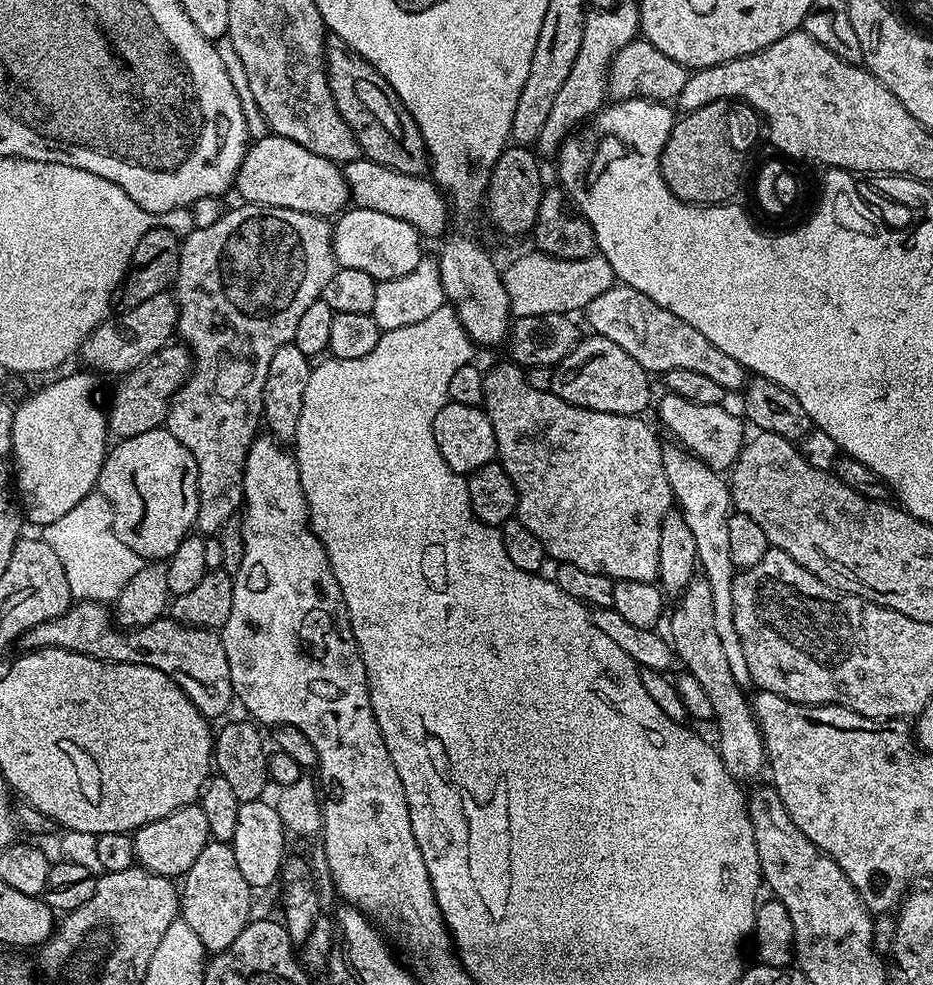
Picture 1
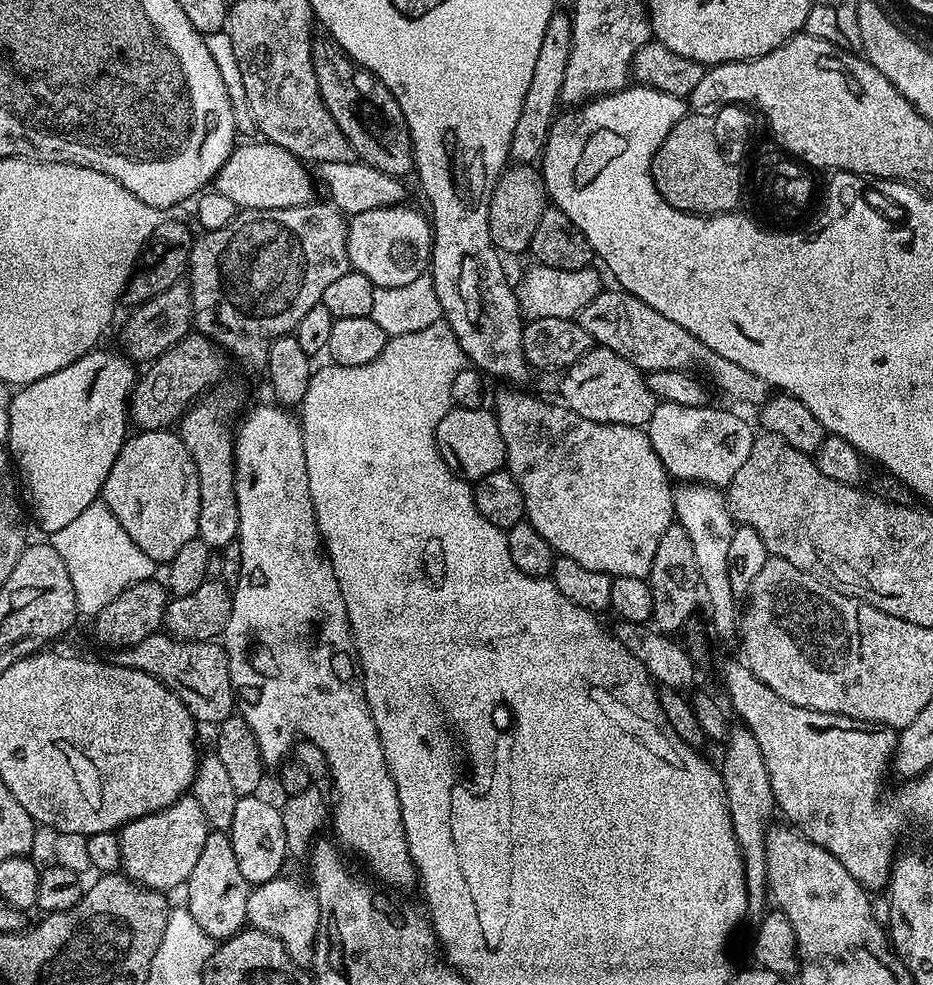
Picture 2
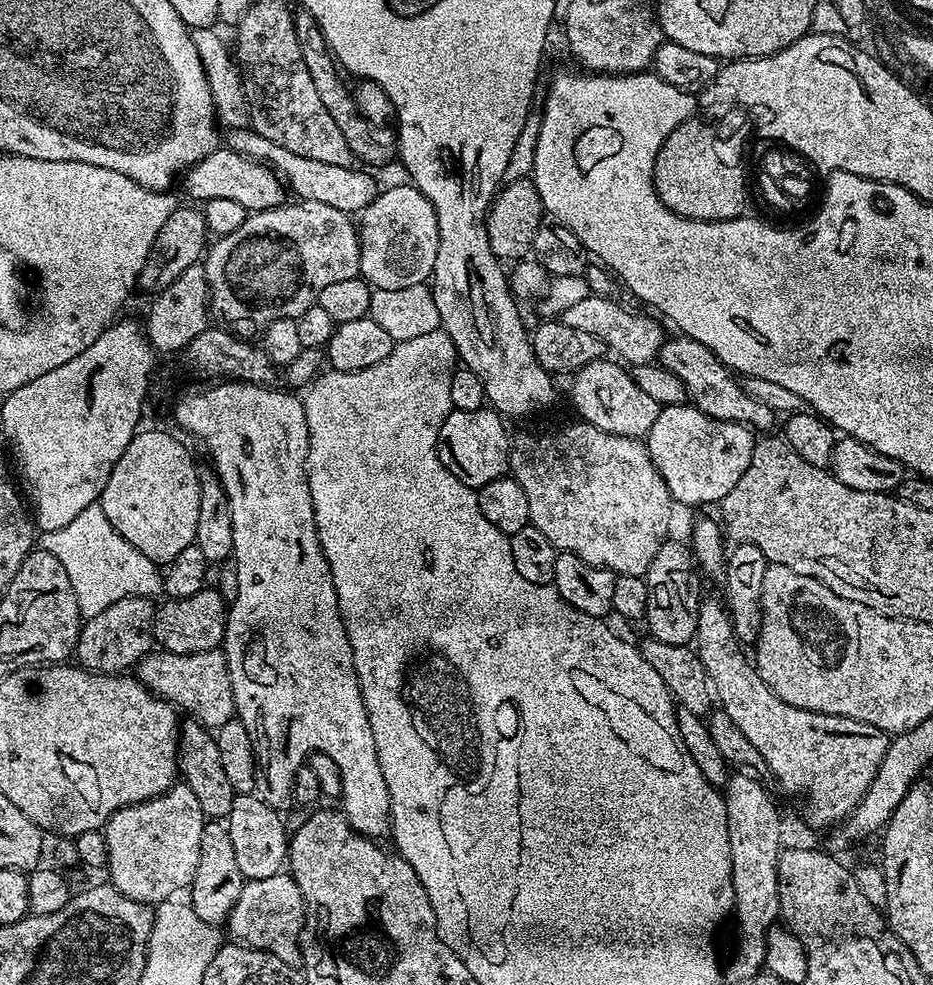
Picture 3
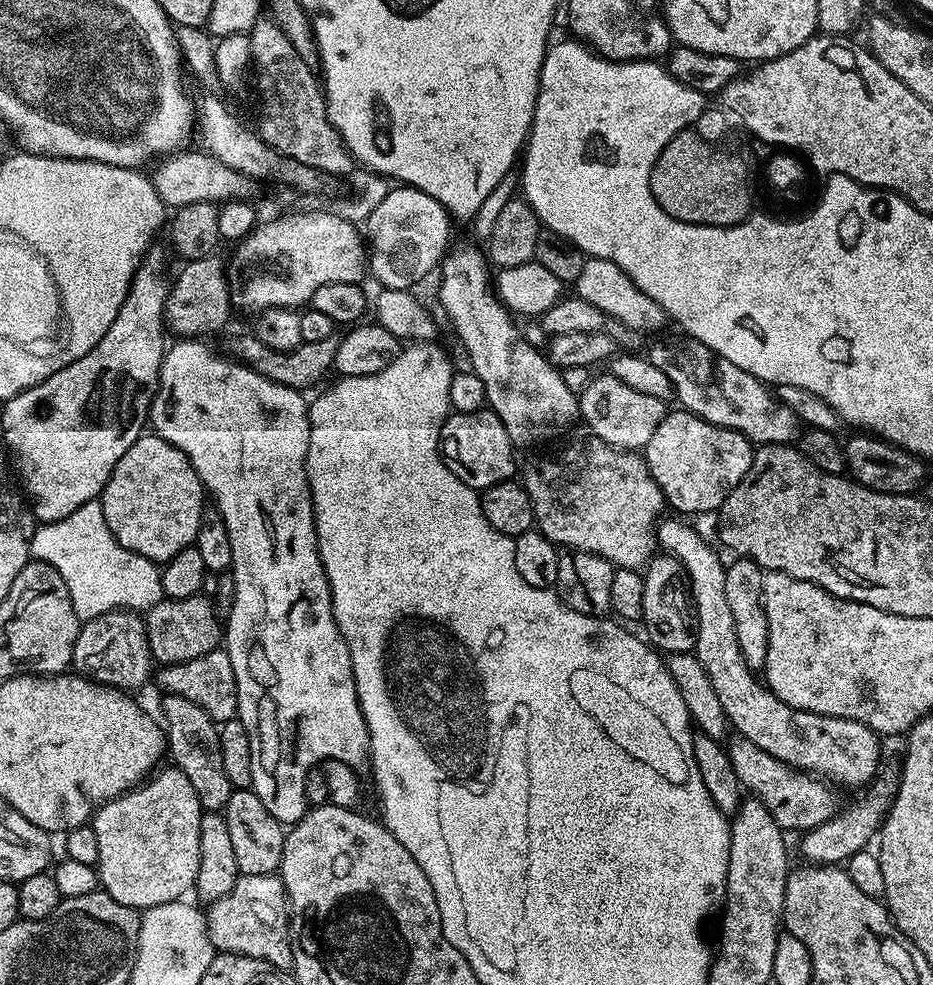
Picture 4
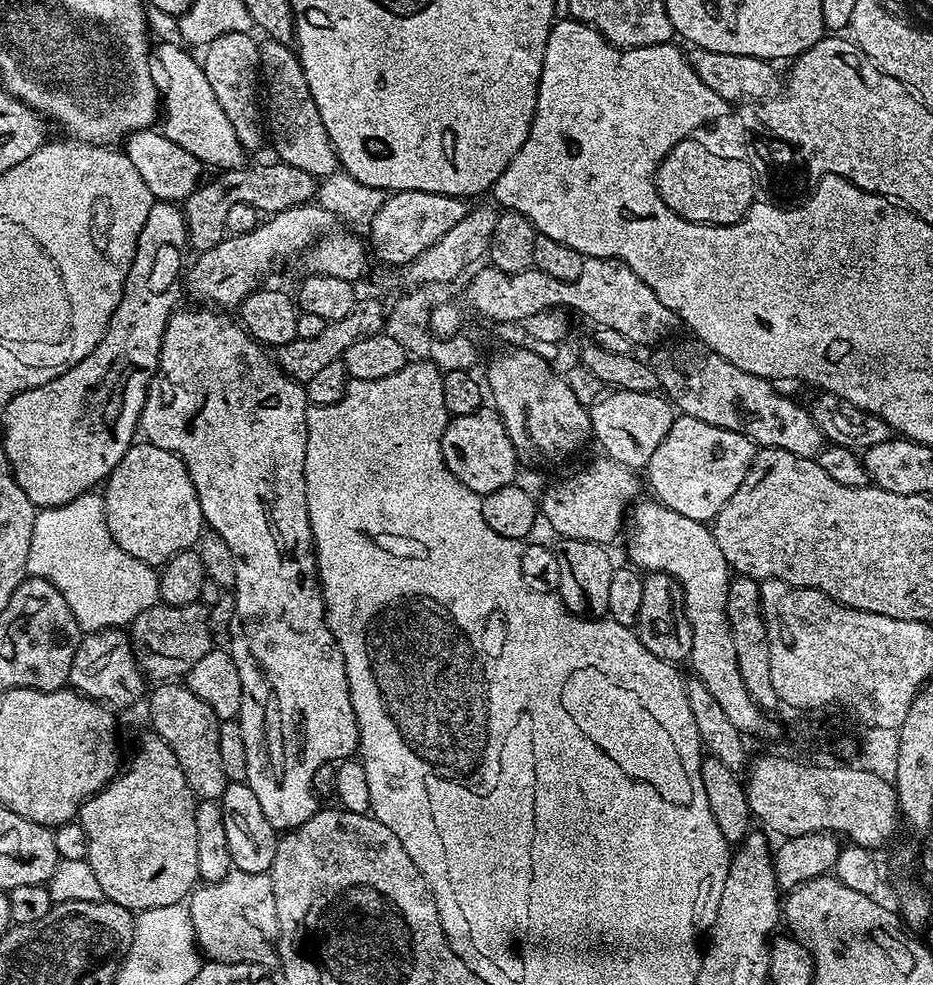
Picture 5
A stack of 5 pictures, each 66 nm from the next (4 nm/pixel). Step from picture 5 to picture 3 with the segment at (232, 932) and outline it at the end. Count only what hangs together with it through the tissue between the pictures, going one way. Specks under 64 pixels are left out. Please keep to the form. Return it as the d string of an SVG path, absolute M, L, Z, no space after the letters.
M283 871L270 878L247 881L234 910L228 915L226 924L227 927L240 928L241 934L244 935L241 936L243 943L273 952L287 964L299 965L300 930L304 926L305 911L304 899L296 880L287 871Z

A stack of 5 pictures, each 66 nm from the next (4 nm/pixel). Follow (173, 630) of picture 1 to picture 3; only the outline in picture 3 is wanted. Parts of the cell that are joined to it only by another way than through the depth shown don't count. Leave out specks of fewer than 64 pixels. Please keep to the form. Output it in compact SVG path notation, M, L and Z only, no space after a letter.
M220 648L185 656L153 650L140 659L138 679L147 686L149 692L155 692L160 699L167 700L177 709L185 708L189 717L199 720L209 730L221 728L236 716L228 658Z

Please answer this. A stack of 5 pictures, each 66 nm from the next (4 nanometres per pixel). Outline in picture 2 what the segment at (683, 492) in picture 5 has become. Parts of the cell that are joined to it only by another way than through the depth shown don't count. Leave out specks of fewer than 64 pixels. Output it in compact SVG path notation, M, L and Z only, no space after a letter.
M665 400L659 401L654 414L650 414L646 431L650 446L654 446L662 466L673 481L710 484L721 490L727 489L742 462L746 462L754 439L751 426L742 417L724 408L678 406L678 402Z

